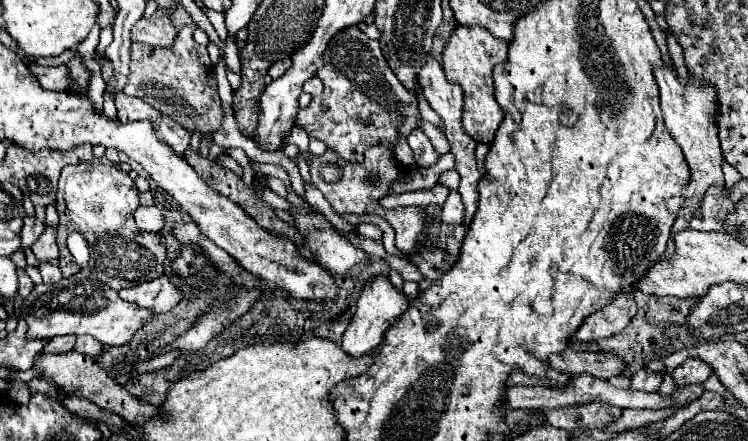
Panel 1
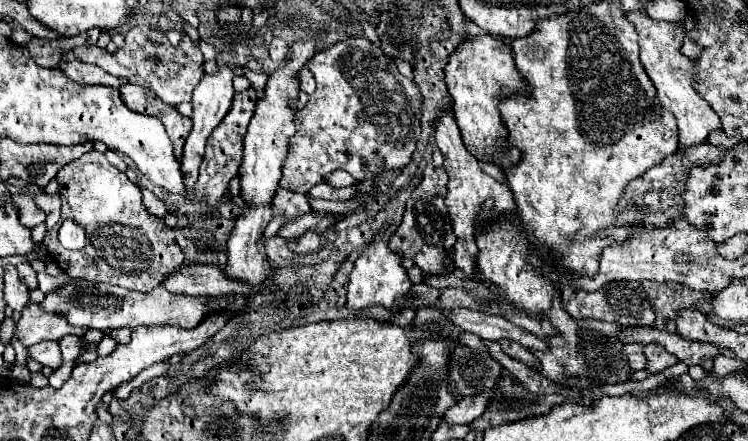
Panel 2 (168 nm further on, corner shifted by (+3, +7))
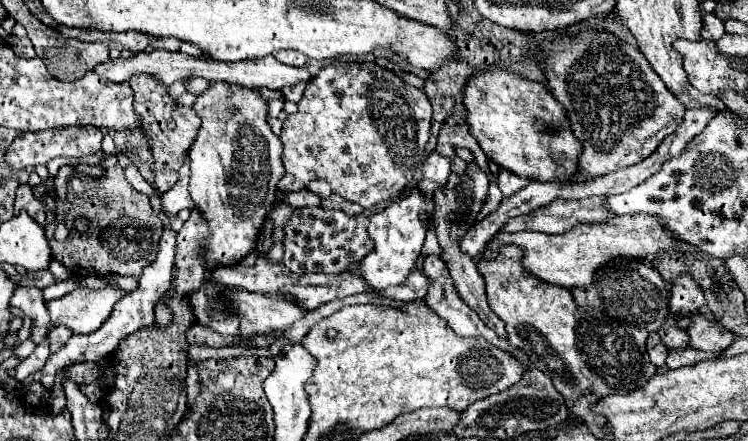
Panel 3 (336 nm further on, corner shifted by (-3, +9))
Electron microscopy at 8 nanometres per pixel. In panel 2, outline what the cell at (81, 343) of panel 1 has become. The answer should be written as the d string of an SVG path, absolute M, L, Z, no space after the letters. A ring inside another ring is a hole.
M65 336L59 340L59 346L61 346L61 354L63 354L63 360L75 360L81 352L79 348L79 338L75 336Z

